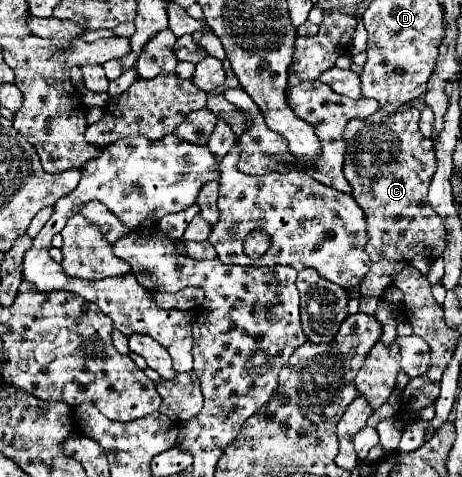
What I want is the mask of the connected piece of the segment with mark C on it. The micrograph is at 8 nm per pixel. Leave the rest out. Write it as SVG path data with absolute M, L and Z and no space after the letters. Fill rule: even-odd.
M409 107L397 113L385 113L383 109L367 117L365 121L353 119L345 129L345 141L347 141L347 157L343 173L353 187L353 199L357 205L365 211L367 217L367 233L369 243L365 245L365 251L371 259L371 271L365 275L361 283L361 295L363 297L381 297L381 293L393 283L395 275L413 259L413 255L423 255L427 261L435 261L443 255L445 249L445 229L441 217L433 213L427 191L429 181L433 179L433 173L437 169L435 153L433 153L433 141L425 139L419 131L419 109Z

